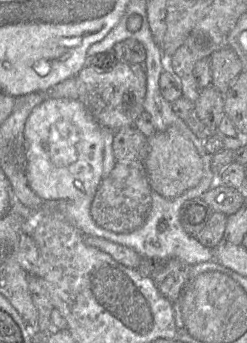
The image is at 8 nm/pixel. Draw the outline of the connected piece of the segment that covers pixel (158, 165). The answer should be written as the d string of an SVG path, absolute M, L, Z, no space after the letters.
M160 131L150 136L144 164L152 191L168 199L197 186L203 177L203 162L196 147L178 131Z

